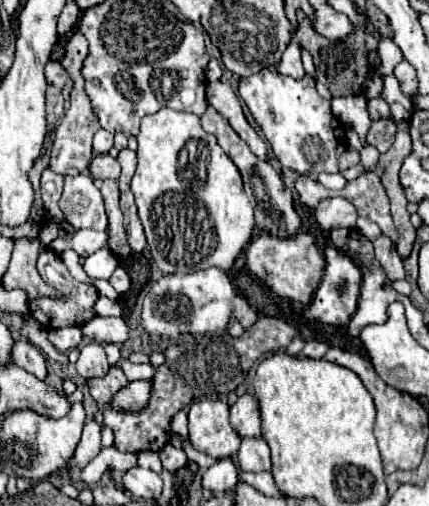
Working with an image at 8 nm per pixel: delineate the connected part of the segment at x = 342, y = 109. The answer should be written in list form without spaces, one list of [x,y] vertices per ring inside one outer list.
[[[362,95],[358,97],[334,97],[332,99],[332,113],[342,123],[352,123],[360,139],[364,141],[368,129],[370,129],[370,117],[366,111],[366,99]]]

